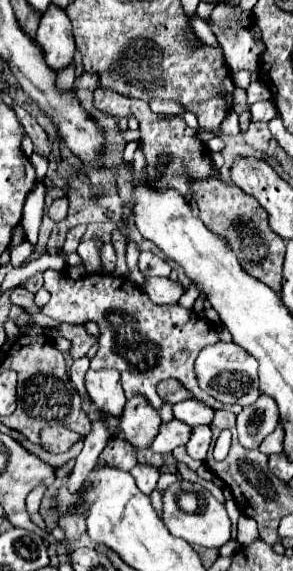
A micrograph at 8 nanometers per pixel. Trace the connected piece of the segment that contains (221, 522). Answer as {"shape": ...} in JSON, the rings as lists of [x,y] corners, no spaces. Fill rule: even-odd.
{"shape":[[[178,480],[176,484],[172,484],[172,486],[166,490],[162,502],[164,502],[164,524],[166,524],[166,528],[168,528],[174,536],[184,538],[184,540],[190,542],[190,544],[198,544],[198,546],[206,546],[206,548],[220,548],[220,546],[224,546],[224,544],[230,540],[232,522],[230,522],[230,518],[228,518],[228,514],[226,514],[224,504],[218,502],[218,500],[216,500],[208,490],[204,490],[200,484],[190,484],[190,482]],[[182,492],[200,494],[200,496],[204,498],[204,510],[202,510],[200,514],[198,514],[198,512],[196,512],[196,514],[186,514],[184,510],[180,510],[180,506],[178,506],[178,496],[180,496]]]}

